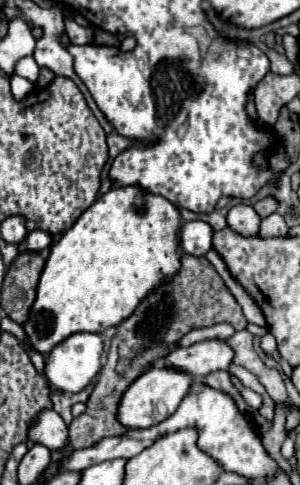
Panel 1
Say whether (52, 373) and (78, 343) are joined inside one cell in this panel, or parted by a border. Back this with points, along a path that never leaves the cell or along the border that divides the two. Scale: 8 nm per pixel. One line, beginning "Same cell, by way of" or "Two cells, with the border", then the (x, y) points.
Same cell, by way of (70, 345)

